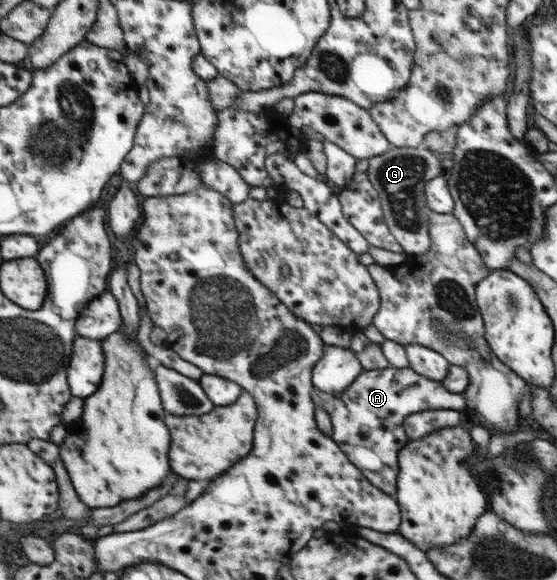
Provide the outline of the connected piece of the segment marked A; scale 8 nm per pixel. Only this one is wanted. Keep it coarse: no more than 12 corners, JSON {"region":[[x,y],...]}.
{"region":[[409,368],[313,389],[331,438],[392,497],[408,415],[463,412],[461,394]]}

